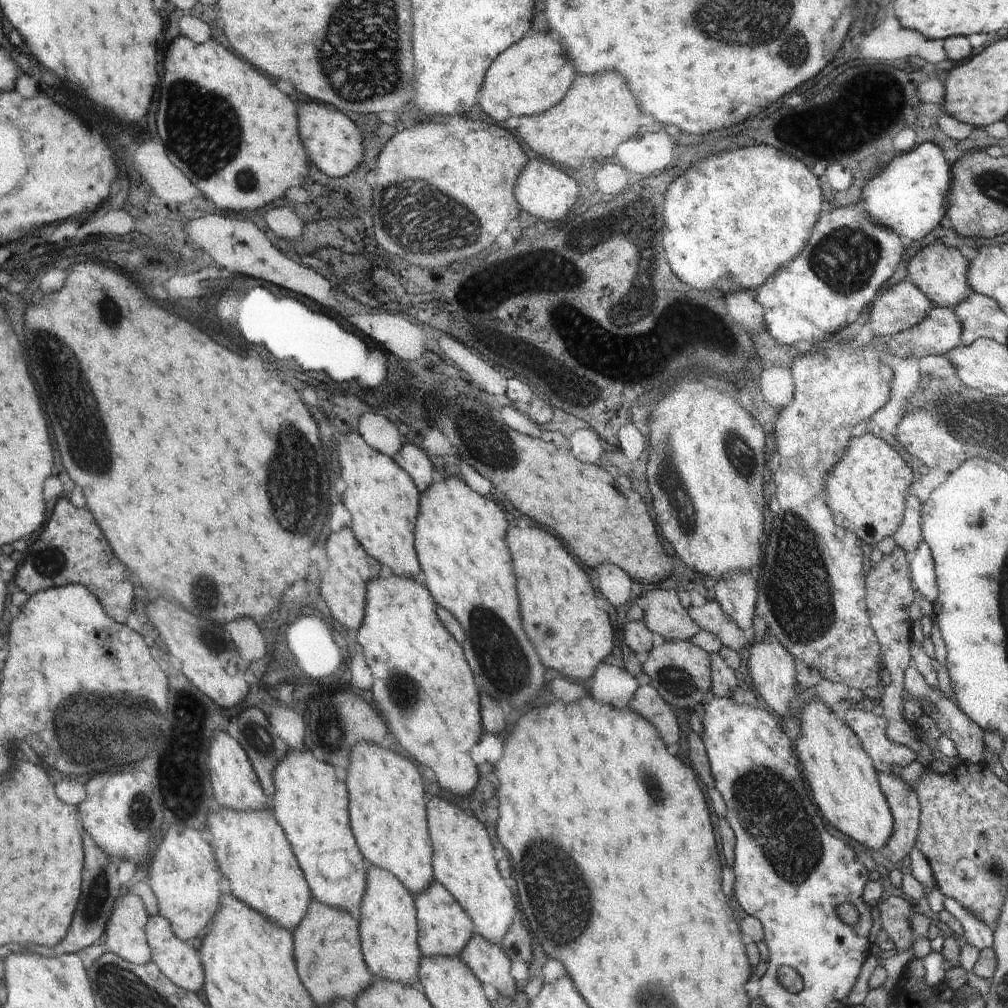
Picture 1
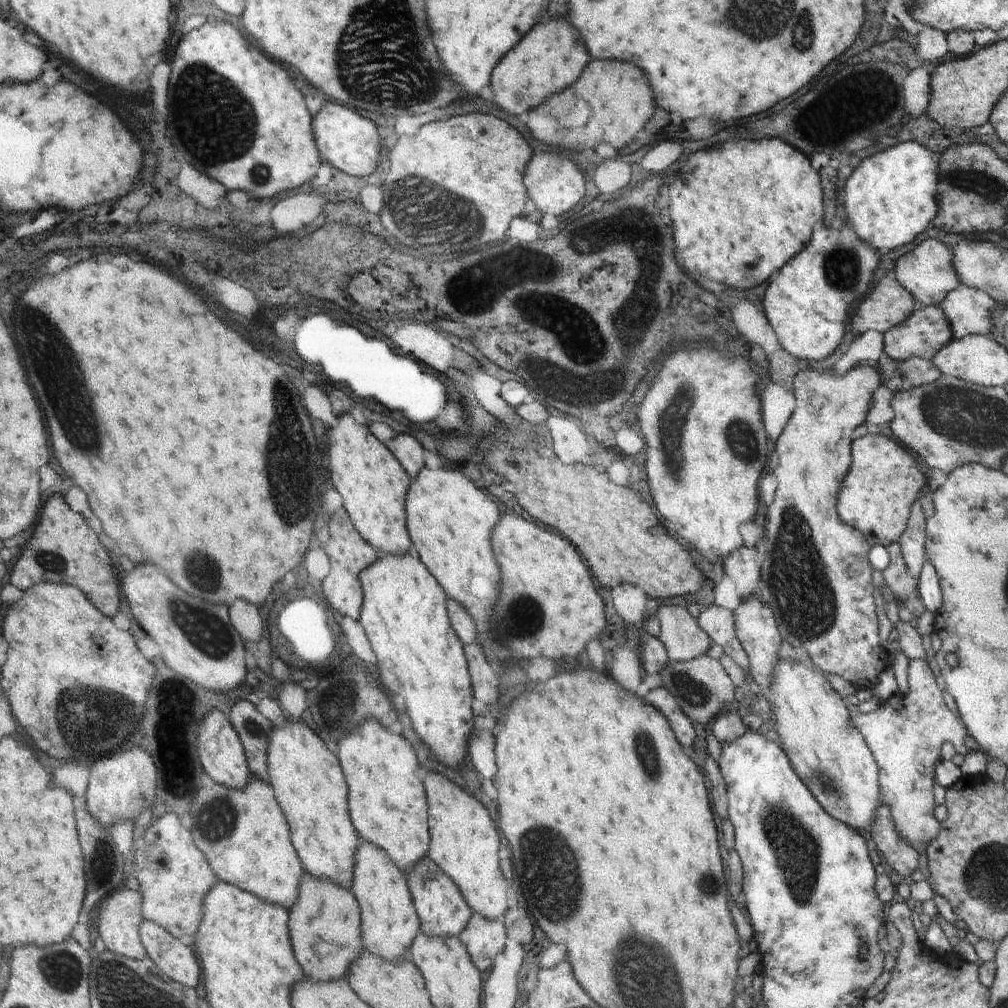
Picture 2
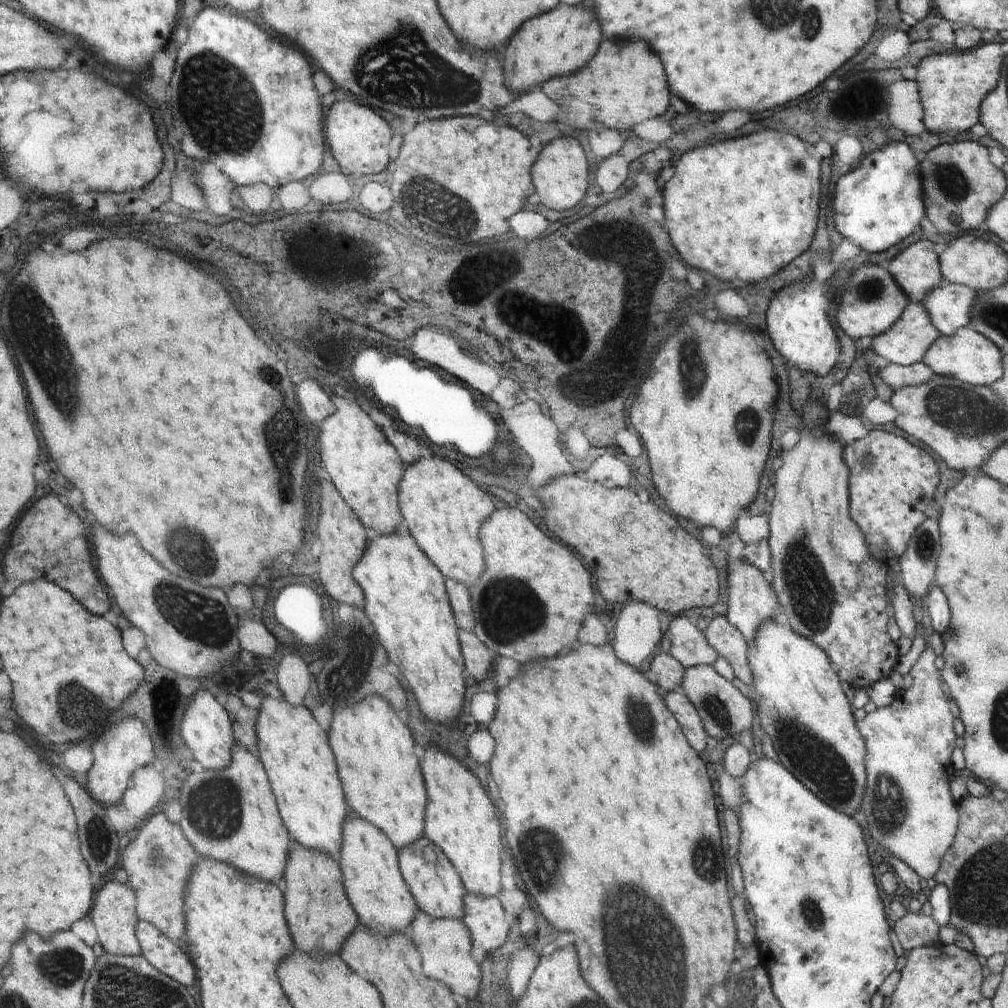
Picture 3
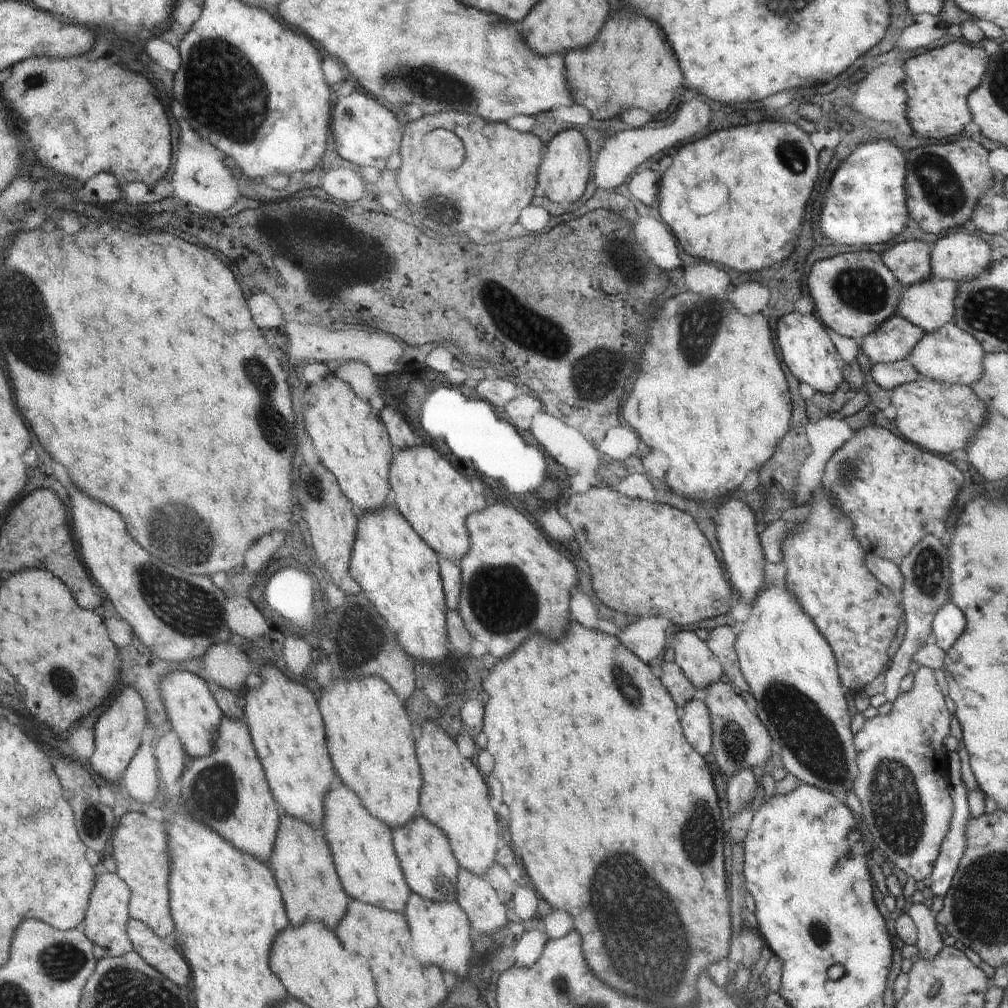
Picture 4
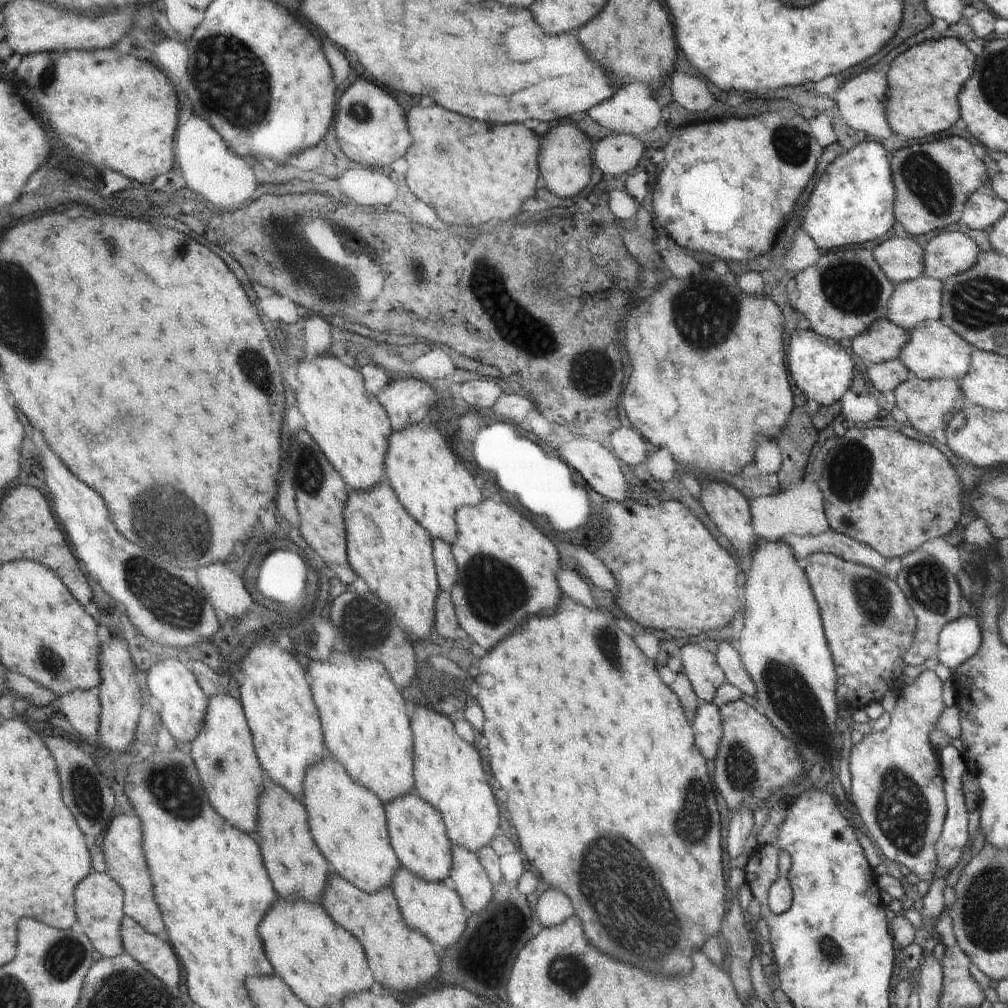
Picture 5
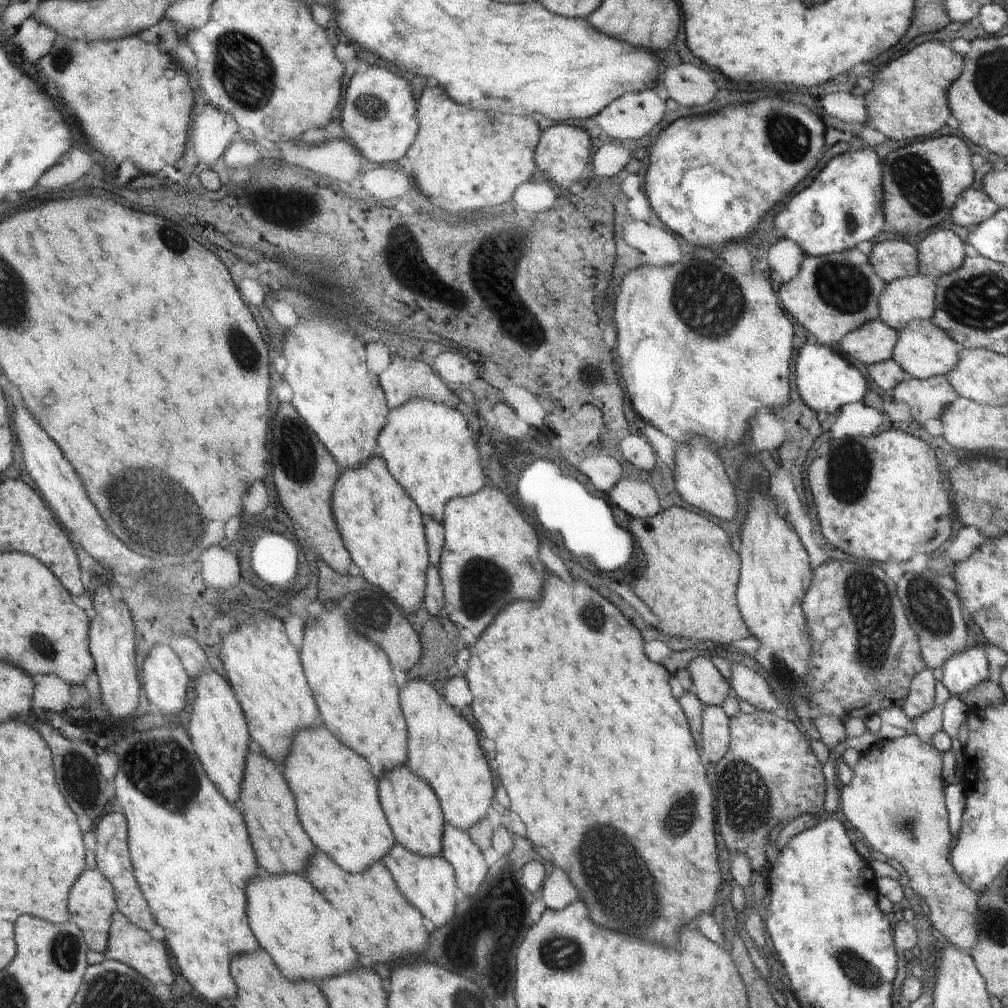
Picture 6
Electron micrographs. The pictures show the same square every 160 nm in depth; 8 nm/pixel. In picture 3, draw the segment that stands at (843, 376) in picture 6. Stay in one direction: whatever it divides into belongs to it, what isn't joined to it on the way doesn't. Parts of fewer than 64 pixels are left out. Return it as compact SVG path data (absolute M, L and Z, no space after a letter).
M816 280L794 283L783 288L768 306L768 332L776 352L784 360L788 360L788 364L792 362L796 368L812 372L816 376L826 376L838 362L840 354L840 346L828 316L828 312L834 312L834 308L828 306L828 293L832 298L832 286L818 286Z

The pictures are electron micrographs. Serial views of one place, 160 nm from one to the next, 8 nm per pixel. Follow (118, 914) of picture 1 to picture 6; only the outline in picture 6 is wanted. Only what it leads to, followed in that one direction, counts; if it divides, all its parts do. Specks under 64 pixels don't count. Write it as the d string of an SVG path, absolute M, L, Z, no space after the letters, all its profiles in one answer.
M98 867L86 870L73 888L69 905L72 920L85 931L89 940L89 948L107 954L113 929L113 918L119 910L117 890L114 888L113 882L110 882L110 879Z

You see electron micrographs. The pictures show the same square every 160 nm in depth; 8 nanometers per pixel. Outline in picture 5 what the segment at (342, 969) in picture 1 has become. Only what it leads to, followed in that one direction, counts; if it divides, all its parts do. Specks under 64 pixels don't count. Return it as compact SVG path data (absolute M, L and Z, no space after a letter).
M266 779L265 785L262 787L261 796L258 797L259 811L257 814L257 830L262 842L262 855L268 856L265 859L266 870L270 870L270 878L274 878L274 886L278 886L278 896L280 898L294 898L294 896L302 896L302 898L310 898L316 900L322 896L322 890L326 886L328 880L328 866L324 854L318 854L316 846L312 844L312 834L308 830L308 822L306 822L306 808L304 803L296 800L290 791L287 791L282 785Z

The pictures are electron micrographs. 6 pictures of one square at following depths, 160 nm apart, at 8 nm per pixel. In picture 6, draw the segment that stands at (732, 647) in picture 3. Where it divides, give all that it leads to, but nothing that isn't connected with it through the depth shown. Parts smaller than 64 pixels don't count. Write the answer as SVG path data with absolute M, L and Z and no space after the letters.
M733 663L732 676L728 681L734 696L746 700L758 711L779 712L781 704L758 670L748 668L742 663Z

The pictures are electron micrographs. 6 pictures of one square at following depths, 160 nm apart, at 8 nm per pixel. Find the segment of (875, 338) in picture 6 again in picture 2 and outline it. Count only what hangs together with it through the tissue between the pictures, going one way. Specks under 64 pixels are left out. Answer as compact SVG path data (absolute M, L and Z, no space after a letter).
M918 305L901 325L893 326L883 334L883 351L900 362L910 357L932 360L953 339L953 329L940 306Z

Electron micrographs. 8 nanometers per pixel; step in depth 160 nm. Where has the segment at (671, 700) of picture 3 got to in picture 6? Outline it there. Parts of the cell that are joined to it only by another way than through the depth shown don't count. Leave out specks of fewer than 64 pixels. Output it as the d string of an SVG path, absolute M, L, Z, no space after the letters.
M708 705L703 707L702 756L708 762L717 763L728 750L730 744L731 718L724 713L721 706Z

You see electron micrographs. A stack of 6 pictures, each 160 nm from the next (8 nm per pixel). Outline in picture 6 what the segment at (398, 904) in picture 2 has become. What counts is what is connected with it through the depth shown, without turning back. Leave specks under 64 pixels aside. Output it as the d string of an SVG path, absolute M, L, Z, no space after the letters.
M323 722L322 725L316 723L297 732L297 736L293 738L292 749L283 760L283 766L286 782L296 799L301 825L310 838L314 838L314 846L318 846L318 850L326 850L326 854L334 858L338 866L342 866L345 871L362 872L392 849L396 839L384 808L380 808L379 788L376 788L376 778L370 774L370 763L358 756L354 750L346 748Z

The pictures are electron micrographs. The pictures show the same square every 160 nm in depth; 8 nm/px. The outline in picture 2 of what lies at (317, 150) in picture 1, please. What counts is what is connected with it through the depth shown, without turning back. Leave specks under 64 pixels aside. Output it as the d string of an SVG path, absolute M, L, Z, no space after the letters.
M324 104L313 122L314 134L321 155L347 175L365 177L372 174L380 162L380 134L372 120L362 118L352 108L340 104Z

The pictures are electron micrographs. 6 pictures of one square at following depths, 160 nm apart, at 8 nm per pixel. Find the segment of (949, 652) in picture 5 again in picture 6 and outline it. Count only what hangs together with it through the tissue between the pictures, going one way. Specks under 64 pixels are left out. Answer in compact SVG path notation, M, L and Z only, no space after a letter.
M978 645L967 648L946 660L943 667L941 683L952 696L958 696L964 700L964 696L982 684L988 678L988 662L984 656L984 647Z

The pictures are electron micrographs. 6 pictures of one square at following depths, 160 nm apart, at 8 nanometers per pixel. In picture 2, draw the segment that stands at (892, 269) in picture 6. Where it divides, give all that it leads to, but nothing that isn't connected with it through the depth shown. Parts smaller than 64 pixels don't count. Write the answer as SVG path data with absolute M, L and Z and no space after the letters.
M927 238L924 242L906 249L902 258L896 261L892 276L911 292L918 305L924 306L940 306L946 296L960 284L960 280L953 270L952 250L933 238Z

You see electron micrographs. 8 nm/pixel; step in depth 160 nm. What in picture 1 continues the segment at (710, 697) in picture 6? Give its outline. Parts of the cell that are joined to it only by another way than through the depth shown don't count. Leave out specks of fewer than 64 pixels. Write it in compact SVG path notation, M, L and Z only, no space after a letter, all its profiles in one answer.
M649 586L644 587L640 597L644 598L648 608L644 611L645 625L654 633L662 635L666 641L690 641L701 628L690 618L687 609L682 607L677 592L672 590L653 589Z

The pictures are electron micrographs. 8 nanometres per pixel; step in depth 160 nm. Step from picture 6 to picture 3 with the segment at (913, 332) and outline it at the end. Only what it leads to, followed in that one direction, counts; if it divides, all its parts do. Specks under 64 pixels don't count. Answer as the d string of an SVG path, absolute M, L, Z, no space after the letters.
M968 326L962 327L950 336L941 335L933 342L932 348L926 352L921 361L937 375L954 377L968 384L989 387L1004 373L1001 359L1003 356L1004 354L989 338Z

